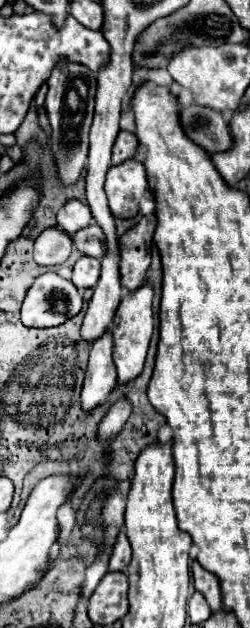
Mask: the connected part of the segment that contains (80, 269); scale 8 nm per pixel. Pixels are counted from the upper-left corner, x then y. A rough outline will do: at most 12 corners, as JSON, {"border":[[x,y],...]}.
{"border":[[83,256],[71,282],[83,292],[99,280],[99,260]]}

